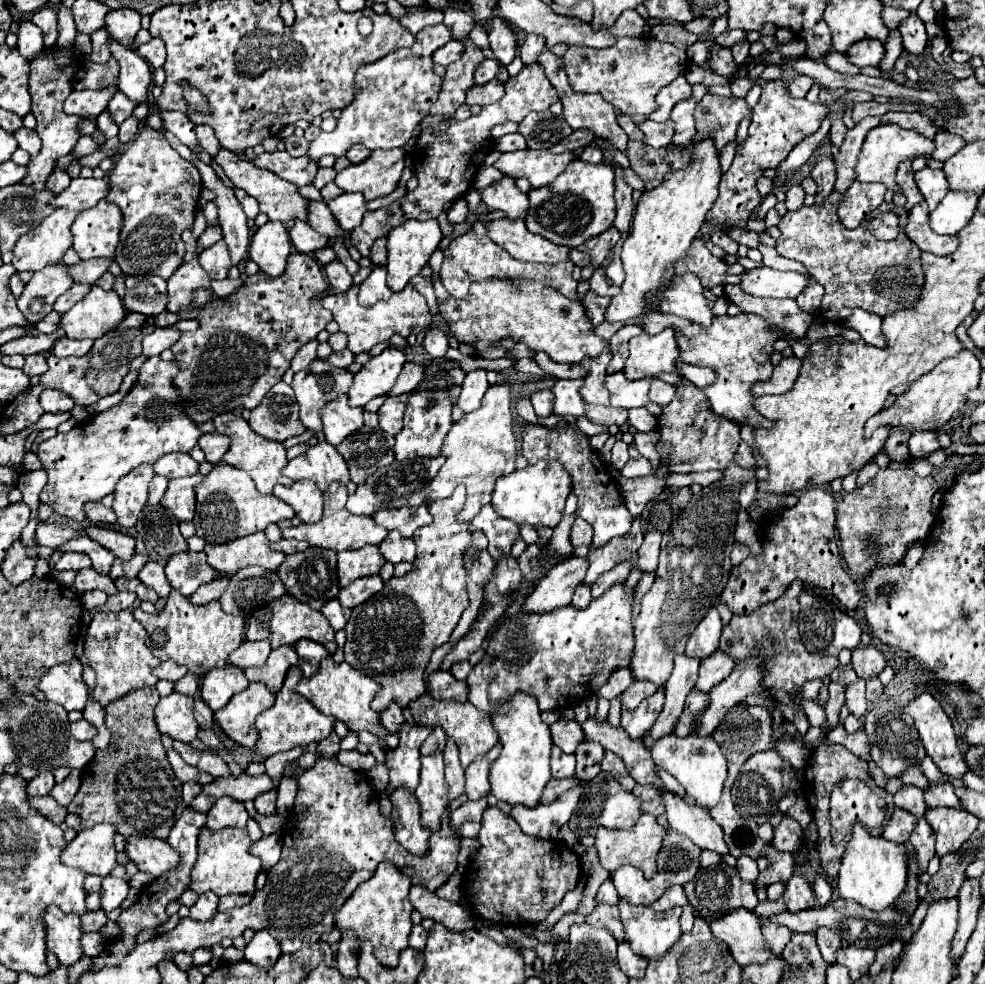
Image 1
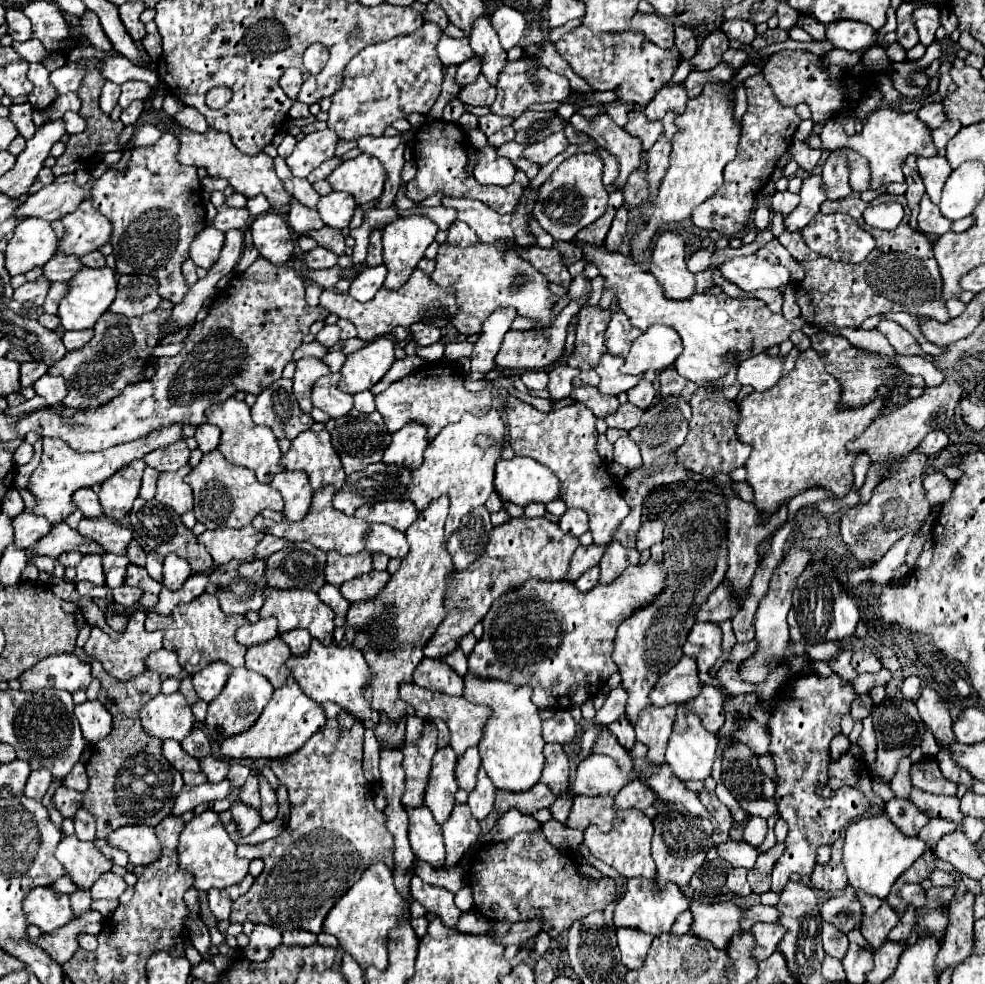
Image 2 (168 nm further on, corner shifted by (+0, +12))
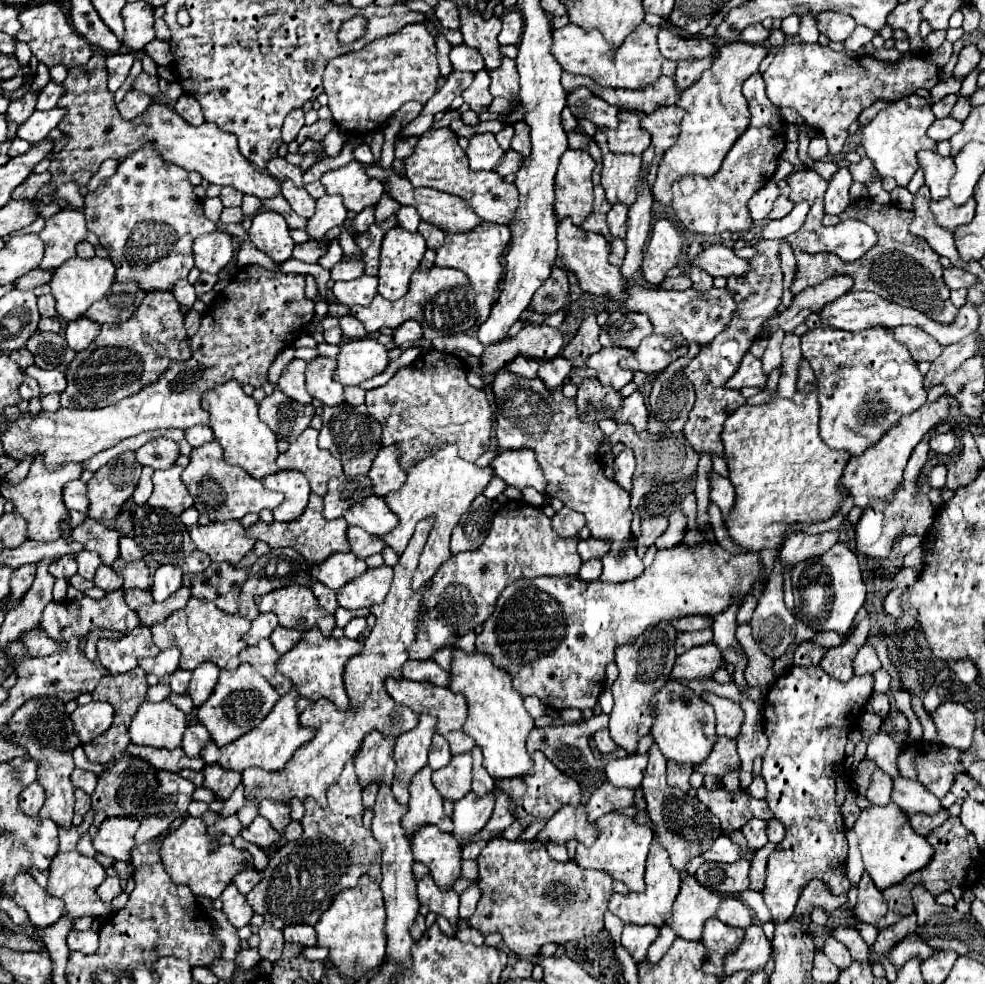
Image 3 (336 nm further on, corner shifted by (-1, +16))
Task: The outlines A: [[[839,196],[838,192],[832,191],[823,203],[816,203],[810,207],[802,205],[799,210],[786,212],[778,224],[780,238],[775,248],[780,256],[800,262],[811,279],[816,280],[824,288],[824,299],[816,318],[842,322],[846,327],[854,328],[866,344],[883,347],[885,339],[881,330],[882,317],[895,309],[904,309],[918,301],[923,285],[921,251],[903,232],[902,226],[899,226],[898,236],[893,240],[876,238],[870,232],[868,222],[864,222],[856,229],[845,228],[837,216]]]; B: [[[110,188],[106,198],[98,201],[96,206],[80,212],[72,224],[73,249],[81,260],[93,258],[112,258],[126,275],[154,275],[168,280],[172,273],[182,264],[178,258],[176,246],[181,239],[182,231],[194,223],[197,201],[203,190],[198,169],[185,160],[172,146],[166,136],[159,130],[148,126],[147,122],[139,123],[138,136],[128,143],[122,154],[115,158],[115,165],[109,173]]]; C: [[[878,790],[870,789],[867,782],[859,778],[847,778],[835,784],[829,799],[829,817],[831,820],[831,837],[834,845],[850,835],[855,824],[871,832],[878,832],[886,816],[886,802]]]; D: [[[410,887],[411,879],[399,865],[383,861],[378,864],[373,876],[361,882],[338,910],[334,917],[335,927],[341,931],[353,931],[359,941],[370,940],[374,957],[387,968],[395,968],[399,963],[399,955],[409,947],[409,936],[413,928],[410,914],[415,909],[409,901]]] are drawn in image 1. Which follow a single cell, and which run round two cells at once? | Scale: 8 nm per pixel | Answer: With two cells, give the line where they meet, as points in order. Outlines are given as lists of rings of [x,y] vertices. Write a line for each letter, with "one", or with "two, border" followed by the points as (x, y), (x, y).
A: two, border (881, 317), (872, 311), (855, 307), (841, 321)
B: two, border (104, 199), (111, 201), (119, 209), (122, 216), (119, 241), (113, 256)
C: one
D: one

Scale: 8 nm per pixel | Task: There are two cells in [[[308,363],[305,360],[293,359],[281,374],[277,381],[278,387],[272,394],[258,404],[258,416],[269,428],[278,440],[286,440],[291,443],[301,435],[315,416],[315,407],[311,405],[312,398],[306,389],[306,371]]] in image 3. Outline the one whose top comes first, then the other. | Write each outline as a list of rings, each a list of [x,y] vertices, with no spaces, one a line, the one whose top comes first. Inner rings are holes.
[[[293,359],[281,374],[281,378],[277,381],[278,388],[285,393],[286,396],[296,400],[298,404],[312,404],[311,395],[306,389],[306,371],[308,363],[305,360]]]
[[[278,387],[258,405],[259,419],[271,428],[278,440],[289,443],[299,438],[315,416],[313,405],[298,404]]]

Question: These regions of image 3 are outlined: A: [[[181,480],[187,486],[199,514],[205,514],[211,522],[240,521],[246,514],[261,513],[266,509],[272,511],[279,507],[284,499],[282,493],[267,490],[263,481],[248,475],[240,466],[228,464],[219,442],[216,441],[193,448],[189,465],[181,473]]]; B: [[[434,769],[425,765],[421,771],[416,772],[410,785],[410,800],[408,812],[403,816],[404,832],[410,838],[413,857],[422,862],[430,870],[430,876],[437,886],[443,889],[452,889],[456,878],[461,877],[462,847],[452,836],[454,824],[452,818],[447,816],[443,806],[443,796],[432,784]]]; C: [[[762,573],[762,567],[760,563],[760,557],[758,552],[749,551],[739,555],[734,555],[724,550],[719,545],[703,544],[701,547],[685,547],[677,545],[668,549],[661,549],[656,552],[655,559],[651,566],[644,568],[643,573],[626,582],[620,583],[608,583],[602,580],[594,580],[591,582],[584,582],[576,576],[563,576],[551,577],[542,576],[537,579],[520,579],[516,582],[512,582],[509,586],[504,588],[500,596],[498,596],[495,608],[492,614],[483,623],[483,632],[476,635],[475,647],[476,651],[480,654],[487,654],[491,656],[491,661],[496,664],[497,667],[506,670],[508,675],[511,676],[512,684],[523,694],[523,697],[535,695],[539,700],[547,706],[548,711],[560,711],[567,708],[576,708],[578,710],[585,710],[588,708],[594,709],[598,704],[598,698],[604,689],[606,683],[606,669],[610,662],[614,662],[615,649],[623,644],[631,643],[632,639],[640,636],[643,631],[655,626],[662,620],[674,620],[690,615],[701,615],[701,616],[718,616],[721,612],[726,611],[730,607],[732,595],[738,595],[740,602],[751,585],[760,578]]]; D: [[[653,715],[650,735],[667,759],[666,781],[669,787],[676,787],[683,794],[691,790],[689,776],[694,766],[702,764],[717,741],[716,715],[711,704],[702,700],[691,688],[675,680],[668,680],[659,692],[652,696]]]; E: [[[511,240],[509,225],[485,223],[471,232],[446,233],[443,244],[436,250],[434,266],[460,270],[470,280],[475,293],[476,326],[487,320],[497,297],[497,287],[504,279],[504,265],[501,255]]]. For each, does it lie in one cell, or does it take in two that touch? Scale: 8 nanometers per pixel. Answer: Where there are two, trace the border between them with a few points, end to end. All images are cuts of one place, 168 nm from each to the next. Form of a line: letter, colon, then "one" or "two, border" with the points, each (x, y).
A: one
B: two, border (451, 833), (442, 831), (432, 823), (428, 823), (420, 826), (410, 836), (410, 839)
C: one
D: two, border (668, 761), (672, 759), (678, 763), (690, 763), (693, 767)
E: one

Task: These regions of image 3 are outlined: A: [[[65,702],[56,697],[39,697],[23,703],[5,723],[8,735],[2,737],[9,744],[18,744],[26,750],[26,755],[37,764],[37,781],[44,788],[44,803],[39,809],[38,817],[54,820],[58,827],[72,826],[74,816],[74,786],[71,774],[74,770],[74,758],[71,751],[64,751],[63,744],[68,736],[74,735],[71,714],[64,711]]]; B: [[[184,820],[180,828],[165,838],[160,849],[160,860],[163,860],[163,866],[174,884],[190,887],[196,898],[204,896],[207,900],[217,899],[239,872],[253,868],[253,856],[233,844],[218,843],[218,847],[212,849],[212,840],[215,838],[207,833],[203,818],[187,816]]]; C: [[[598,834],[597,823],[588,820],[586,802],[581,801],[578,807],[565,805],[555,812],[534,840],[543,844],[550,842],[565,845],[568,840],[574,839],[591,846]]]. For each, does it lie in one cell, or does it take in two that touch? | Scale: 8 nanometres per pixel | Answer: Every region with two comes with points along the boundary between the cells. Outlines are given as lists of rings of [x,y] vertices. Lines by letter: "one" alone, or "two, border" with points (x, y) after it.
A: one
B: one
C: one

